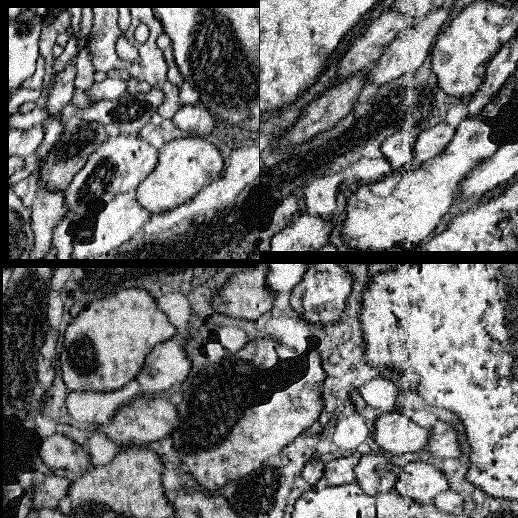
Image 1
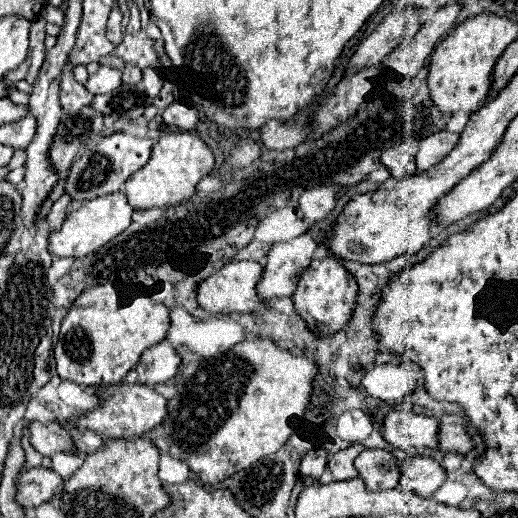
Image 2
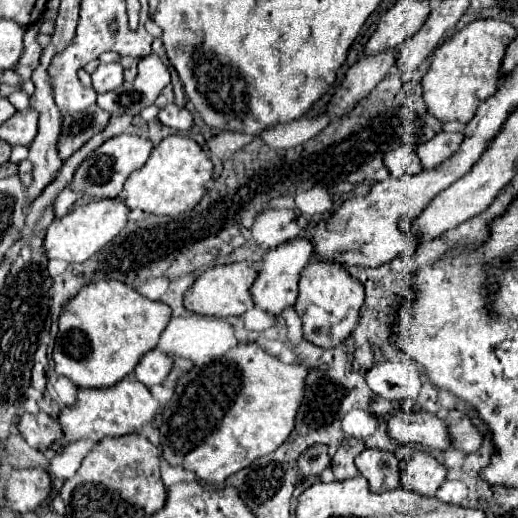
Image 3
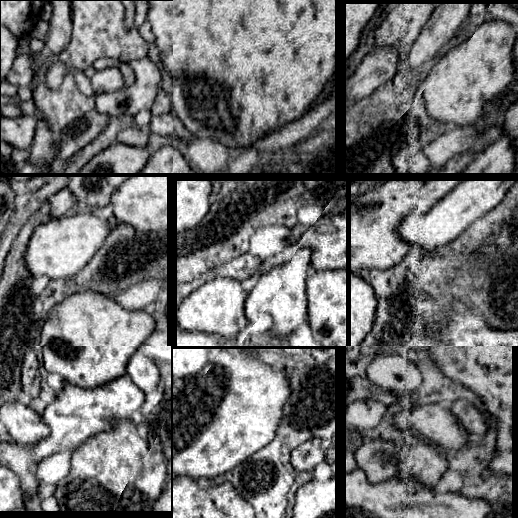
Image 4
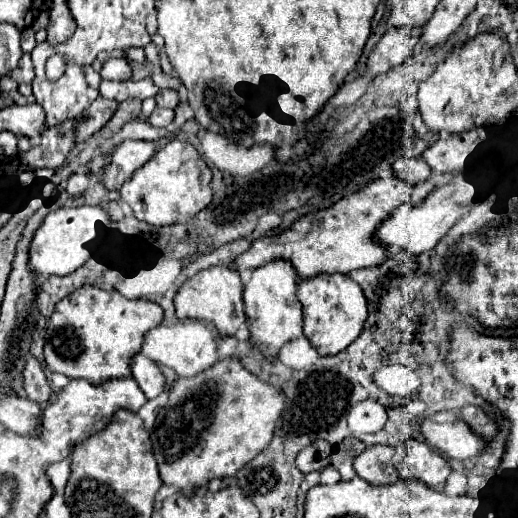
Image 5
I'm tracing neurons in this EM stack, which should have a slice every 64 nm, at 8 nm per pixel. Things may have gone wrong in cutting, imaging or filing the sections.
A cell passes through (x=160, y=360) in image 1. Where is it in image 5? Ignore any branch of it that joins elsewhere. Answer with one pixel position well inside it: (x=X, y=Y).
(x=152, y=382)

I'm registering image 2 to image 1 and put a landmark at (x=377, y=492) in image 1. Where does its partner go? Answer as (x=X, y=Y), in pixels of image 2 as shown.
(x=378, y=488)

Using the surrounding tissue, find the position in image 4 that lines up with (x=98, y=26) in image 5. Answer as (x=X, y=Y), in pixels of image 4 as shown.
(x=94, y=33)

